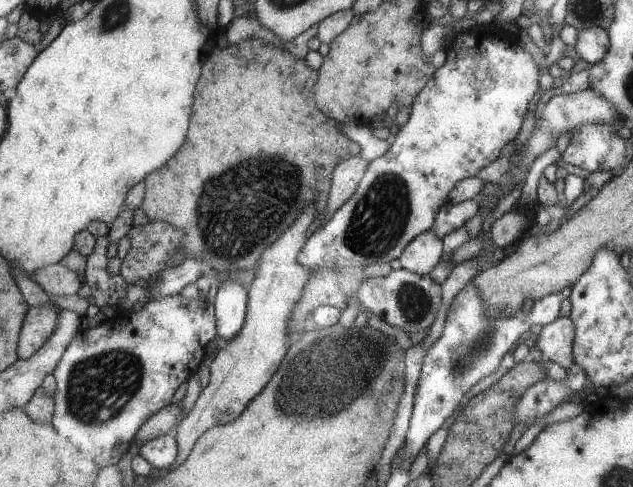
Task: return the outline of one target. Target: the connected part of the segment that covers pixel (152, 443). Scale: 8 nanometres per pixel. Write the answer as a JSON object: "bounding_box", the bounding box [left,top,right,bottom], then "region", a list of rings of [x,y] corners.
{"bounding_box":[138,432,178,471],"region":[[[172,432],[165,433],[139,445],[138,453],[149,463],[153,471],[165,470],[174,464],[178,456],[177,439],[173,437]]]}

